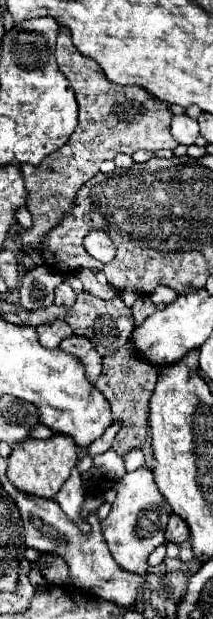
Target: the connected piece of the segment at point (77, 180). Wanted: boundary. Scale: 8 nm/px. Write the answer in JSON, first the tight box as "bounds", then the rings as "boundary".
{"bounds":[23,26,177,266],"boundary":[[[59,26],[57,36],[57,64],[59,70],[65,74],[65,78],[71,82],[77,104],[79,104],[79,124],[77,130],[71,134],[67,144],[57,150],[55,154],[47,156],[39,166],[23,164],[23,180],[27,188],[27,210],[33,216],[33,228],[23,230],[23,248],[31,256],[31,260],[39,266],[43,264],[41,256],[35,256],[35,252],[41,252],[39,238],[51,230],[53,224],[57,224],[63,214],[71,208],[75,192],[99,172],[99,166],[103,160],[113,160],[115,154],[135,154],[137,150],[159,150],[169,148],[173,150],[177,142],[173,140],[169,132],[169,124],[173,120],[171,104],[165,100],[155,98],[141,86],[119,86],[111,80],[107,80],[103,68],[93,58],[83,56],[71,40],[71,32],[67,26]]]}

